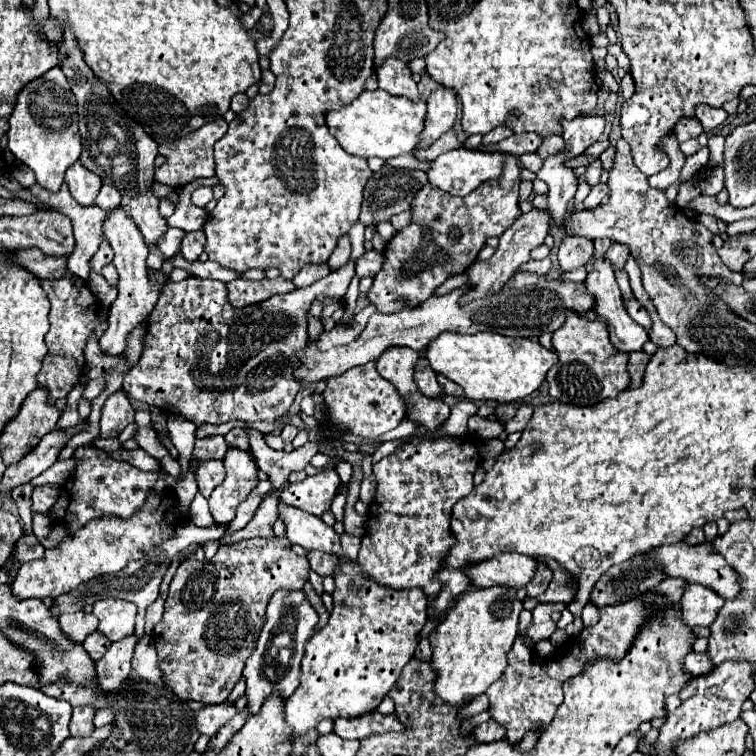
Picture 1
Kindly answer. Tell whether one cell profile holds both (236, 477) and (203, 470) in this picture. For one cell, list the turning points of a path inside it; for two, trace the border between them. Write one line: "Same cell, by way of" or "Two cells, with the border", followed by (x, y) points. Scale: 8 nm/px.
Two cells, with the border (208, 498), (211, 496), (211, 493), (216, 488), (218, 488), (219, 485), (223, 484), (223, 481), (225, 480), (226, 471), (223, 460)

